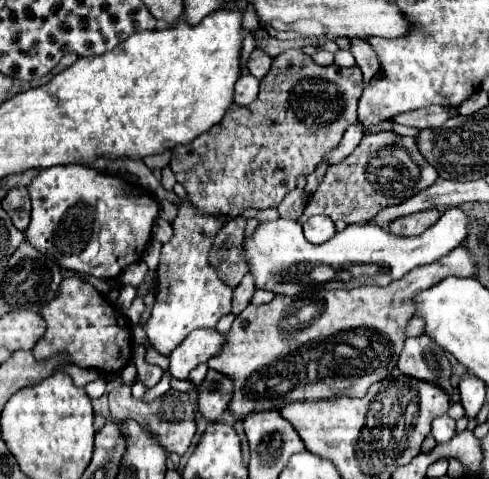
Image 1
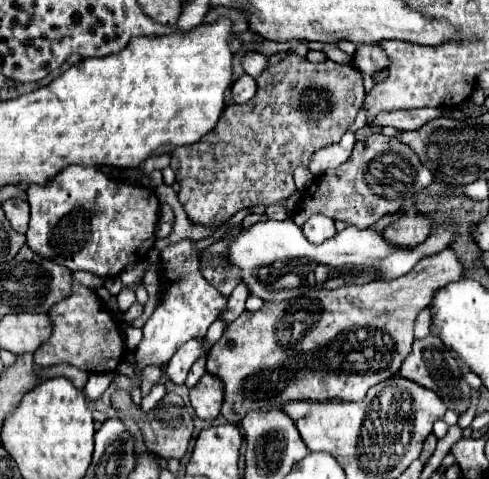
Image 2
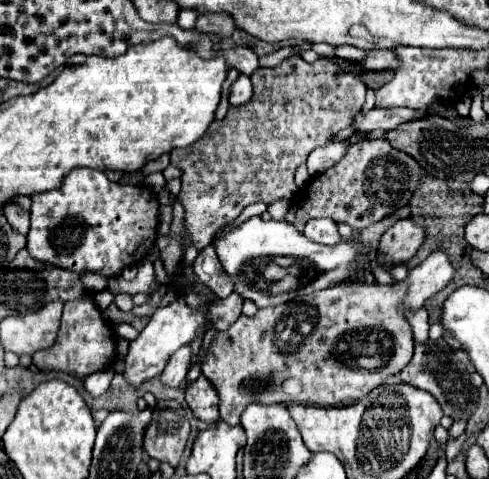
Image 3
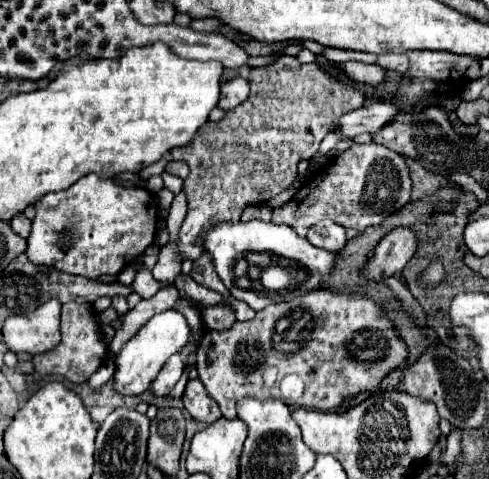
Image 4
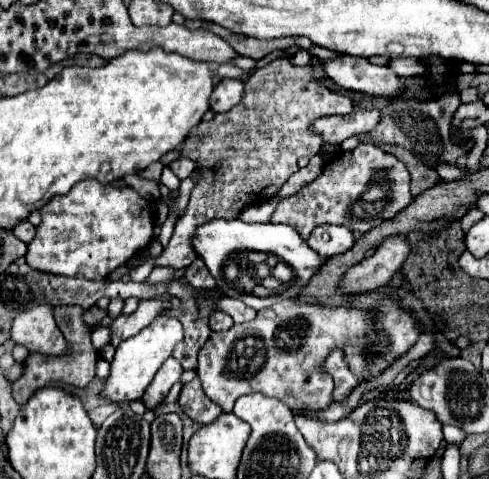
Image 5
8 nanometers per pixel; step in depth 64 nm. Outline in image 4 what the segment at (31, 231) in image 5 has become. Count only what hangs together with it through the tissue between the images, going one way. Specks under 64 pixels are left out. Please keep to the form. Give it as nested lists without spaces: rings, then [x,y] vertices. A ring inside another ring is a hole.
[[[24,214],[16,216],[16,218],[10,222],[10,226],[12,226],[12,230],[14,230],[18,236],[22,236],[22,238],[28,238],[28,236],[30,236],[32,222],[30,222],[30,220],[28,220]]]

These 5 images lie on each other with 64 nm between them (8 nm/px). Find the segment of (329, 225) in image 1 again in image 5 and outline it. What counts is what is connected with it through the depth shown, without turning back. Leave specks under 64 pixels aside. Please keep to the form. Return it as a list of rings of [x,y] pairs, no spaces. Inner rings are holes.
[[[334,224],[316,226],[312,236],[308,238],[308,246],[314,252],[320,252],[322,258],[332,258],[332,256],[344,254],[354,246],[354,242],[356,242],[356,238],[352,236],[352,232],[348,228],[340,228]]]

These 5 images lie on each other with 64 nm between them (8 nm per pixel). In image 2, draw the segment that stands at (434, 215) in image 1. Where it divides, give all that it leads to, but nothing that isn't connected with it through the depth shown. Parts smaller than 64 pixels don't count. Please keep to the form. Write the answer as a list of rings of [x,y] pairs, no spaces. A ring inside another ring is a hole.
[[[404,214],[396,218],[382,236],[400,248],[416,248],[416,244],[422,244],[430,234],[430,220],[422,214]]]

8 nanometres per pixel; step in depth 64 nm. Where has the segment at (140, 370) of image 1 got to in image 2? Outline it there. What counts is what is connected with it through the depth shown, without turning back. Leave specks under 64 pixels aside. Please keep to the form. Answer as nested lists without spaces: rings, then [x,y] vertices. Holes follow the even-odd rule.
[[[147,366],[141,370],[141,392],[145,397],[151,388],[158,382],[162,371],[157,366]]]

